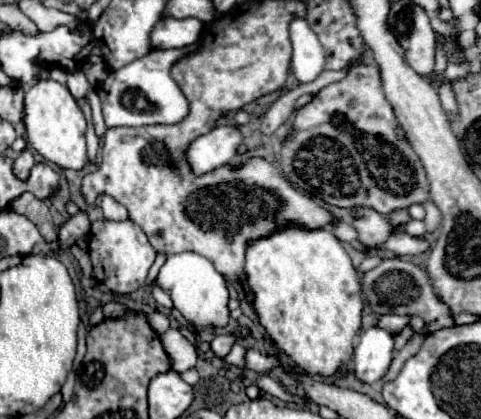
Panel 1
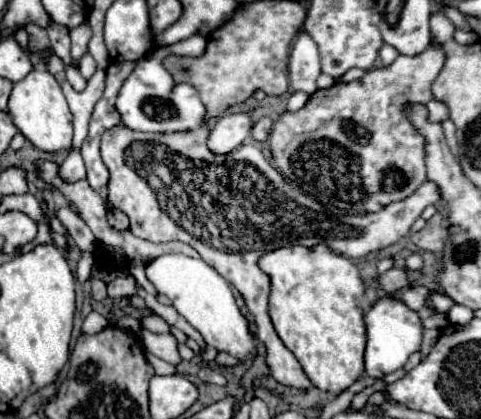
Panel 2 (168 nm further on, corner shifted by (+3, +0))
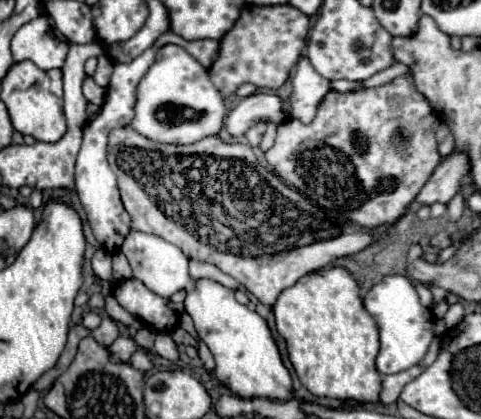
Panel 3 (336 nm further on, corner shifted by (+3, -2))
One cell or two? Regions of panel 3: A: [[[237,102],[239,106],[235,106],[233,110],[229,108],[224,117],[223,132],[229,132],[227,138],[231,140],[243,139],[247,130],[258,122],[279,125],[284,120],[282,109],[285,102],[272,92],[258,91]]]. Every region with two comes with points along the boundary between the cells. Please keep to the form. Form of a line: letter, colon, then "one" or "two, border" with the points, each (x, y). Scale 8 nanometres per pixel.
A: one

